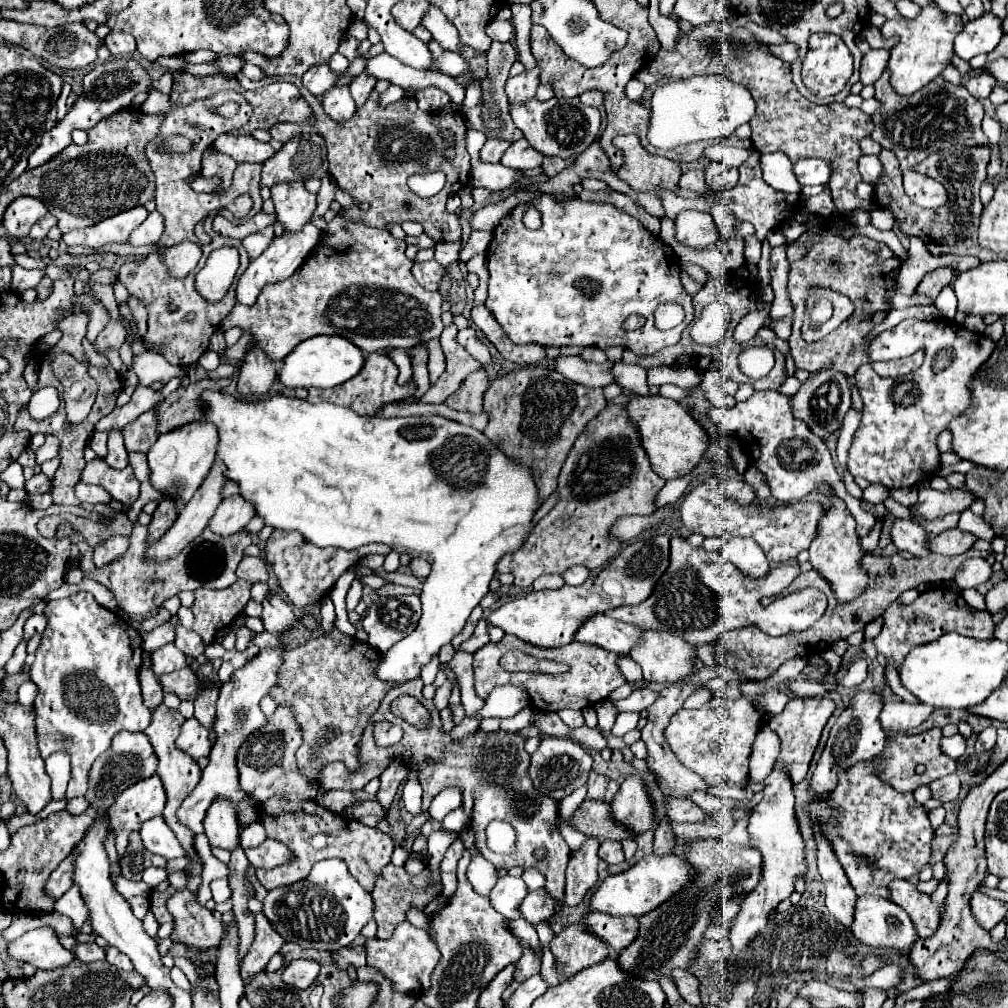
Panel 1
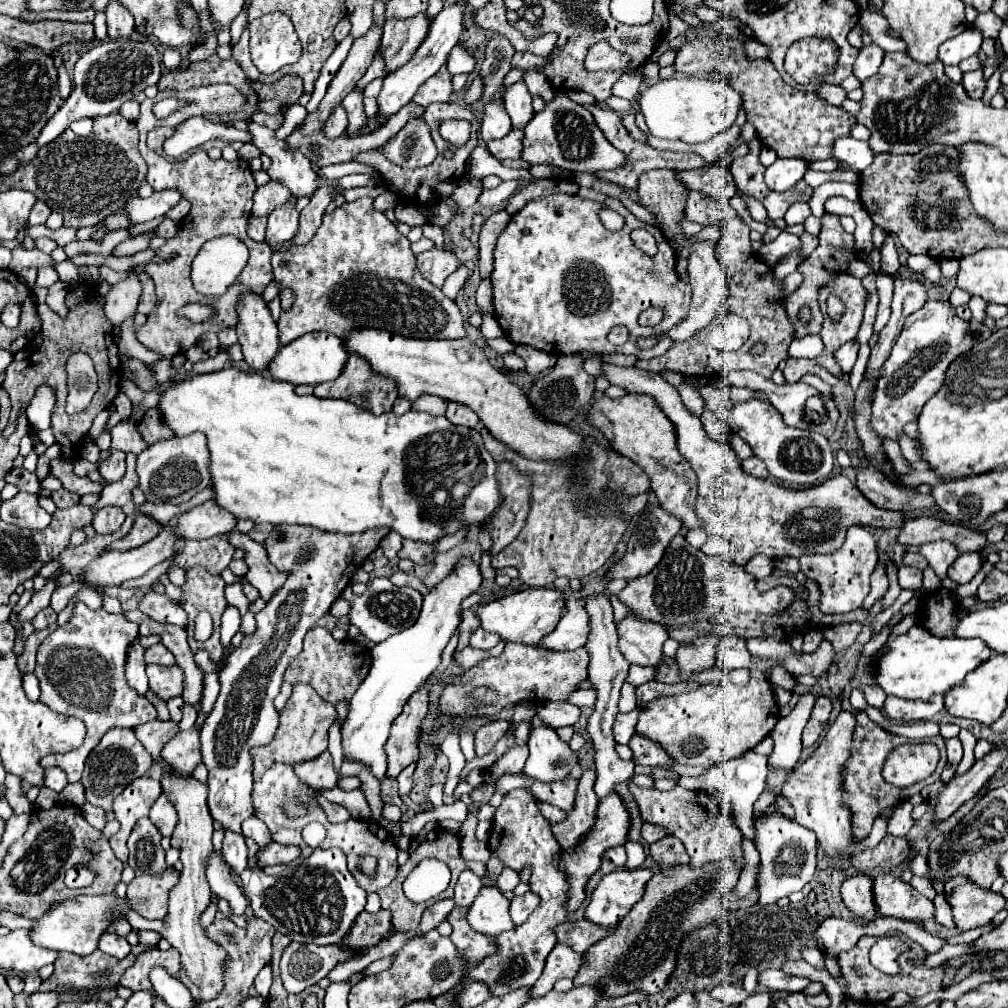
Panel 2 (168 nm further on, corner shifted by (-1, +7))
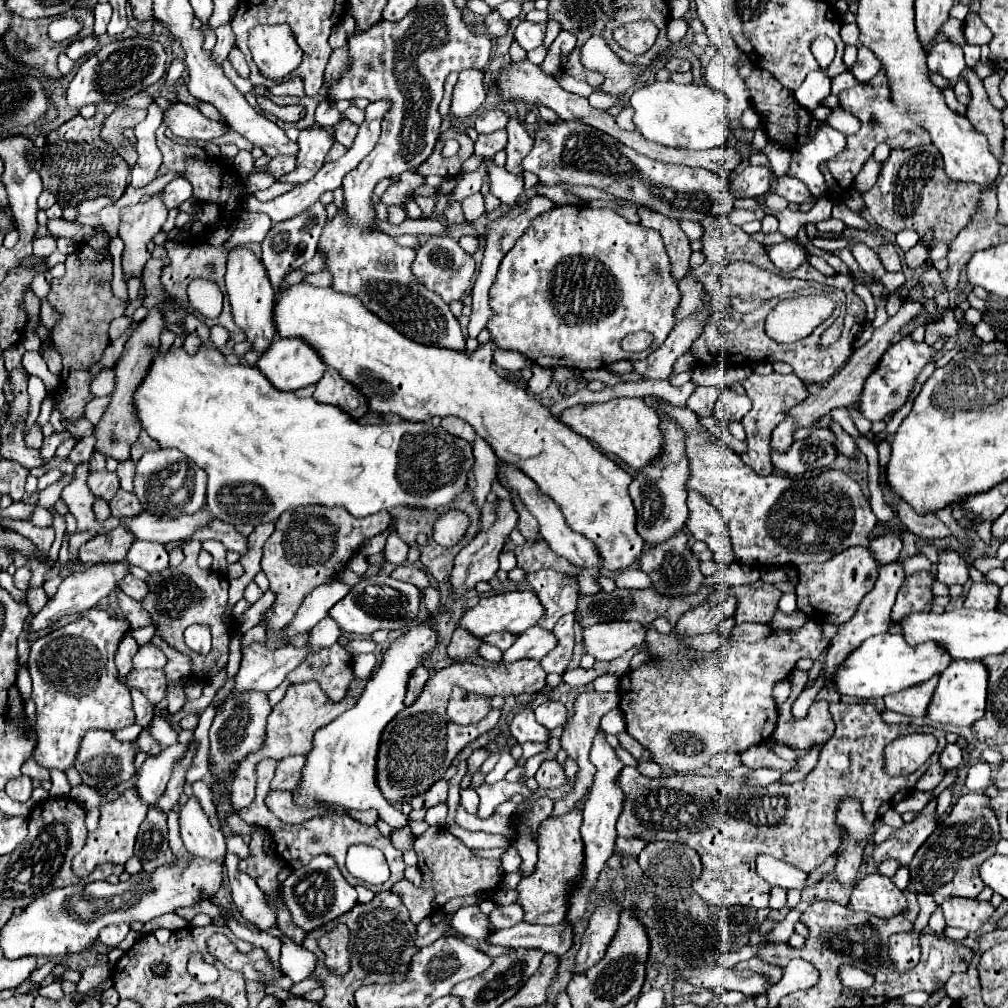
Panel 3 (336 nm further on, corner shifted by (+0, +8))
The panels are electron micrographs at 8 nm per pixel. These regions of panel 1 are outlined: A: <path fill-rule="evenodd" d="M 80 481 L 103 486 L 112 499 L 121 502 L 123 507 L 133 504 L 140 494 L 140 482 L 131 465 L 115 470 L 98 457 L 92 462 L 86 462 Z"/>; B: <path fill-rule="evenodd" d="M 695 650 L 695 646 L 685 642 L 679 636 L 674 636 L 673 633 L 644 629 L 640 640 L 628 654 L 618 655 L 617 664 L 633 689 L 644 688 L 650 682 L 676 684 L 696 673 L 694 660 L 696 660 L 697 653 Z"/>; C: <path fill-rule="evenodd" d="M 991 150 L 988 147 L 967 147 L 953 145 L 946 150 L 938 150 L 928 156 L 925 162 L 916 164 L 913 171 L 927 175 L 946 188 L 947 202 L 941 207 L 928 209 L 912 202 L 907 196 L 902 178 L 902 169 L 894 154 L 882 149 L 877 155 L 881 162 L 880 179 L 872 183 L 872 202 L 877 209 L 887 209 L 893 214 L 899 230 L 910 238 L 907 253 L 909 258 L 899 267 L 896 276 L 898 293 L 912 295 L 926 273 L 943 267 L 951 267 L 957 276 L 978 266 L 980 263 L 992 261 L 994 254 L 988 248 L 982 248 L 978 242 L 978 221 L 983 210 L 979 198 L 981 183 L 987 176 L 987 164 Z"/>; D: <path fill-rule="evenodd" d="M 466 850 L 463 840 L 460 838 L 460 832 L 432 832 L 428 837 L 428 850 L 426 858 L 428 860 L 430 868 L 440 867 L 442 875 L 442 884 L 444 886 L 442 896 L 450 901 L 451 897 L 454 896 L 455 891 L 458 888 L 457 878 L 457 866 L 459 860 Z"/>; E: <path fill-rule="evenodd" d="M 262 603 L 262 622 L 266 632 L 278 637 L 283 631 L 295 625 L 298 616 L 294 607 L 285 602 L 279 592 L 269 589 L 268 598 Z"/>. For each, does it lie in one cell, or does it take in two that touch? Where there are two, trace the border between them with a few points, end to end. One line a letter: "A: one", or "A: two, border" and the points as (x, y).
A: one
B: two, border (627, 654), (640, 666), (641, 675), (647, 682)
C: two, border (910, 238), (913, 235), (918, 237), (935, 255), (941, 253), (973, 255), (981, 262)
D: two, border (459, 837), (443, 854), (440, 866)
E: one

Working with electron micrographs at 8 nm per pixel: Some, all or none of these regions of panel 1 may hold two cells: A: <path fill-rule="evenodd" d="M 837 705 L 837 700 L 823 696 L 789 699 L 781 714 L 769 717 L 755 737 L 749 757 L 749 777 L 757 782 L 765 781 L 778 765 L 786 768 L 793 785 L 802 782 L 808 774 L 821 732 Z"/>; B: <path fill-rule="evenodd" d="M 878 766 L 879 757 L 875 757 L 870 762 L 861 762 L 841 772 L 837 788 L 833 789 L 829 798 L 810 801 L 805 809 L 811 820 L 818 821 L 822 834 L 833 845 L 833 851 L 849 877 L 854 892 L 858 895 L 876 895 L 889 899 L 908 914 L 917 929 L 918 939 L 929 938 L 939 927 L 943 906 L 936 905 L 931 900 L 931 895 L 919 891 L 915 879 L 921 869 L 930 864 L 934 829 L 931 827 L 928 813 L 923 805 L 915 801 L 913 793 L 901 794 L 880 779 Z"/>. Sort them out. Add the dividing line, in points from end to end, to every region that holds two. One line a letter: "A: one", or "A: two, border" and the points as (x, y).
A: two, border (765, 723), (779, 741), (776, 764)
B: two, border (914, 880), (894, 879), (887, 886), (888, 898)

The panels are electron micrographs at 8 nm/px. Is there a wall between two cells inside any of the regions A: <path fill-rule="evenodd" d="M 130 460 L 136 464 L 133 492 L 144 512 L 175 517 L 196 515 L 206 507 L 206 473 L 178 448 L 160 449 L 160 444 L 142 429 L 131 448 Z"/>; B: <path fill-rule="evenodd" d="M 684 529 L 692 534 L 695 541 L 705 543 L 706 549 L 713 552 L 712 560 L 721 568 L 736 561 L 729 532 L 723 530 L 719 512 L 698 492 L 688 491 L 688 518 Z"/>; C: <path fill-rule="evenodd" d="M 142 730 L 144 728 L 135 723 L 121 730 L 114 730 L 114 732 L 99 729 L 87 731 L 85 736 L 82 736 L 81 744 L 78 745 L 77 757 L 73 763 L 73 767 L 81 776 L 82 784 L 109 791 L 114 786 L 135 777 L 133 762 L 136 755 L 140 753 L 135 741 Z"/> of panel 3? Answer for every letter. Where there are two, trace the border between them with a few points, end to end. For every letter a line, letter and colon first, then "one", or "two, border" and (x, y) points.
A: two, border (159, 449), (147, 451), (138, 460), (136, 465)
B: one
C: two, border (112, 732), (120, 741), (134, 742)

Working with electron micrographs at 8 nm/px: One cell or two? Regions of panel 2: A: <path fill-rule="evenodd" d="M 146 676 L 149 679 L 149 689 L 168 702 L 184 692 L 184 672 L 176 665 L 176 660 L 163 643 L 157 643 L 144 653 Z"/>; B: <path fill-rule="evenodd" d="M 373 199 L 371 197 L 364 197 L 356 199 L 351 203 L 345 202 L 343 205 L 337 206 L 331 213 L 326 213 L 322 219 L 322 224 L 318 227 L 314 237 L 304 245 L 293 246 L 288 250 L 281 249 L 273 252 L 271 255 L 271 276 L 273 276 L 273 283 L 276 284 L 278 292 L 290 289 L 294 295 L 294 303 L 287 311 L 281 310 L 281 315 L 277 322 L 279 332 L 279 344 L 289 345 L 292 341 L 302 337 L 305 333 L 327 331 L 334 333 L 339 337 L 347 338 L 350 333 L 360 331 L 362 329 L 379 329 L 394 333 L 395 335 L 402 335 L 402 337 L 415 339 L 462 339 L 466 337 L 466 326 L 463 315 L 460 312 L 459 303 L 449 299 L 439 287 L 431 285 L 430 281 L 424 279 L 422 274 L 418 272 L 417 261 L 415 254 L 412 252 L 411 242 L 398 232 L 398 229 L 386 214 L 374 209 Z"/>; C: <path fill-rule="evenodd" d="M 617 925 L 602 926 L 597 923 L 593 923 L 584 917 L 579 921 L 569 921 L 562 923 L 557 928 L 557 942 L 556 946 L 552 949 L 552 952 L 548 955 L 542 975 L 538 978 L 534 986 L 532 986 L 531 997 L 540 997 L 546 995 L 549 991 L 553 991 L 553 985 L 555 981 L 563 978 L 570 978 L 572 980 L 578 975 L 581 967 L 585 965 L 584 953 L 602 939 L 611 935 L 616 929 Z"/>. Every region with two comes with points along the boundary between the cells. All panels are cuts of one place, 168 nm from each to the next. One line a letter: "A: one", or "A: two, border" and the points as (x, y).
A: two, border (147, 664), (155, 663), (164, 666), (175, 664)
B: one
C: two, border (557, 942), (564, 942), (574, 951), (583, 953)

